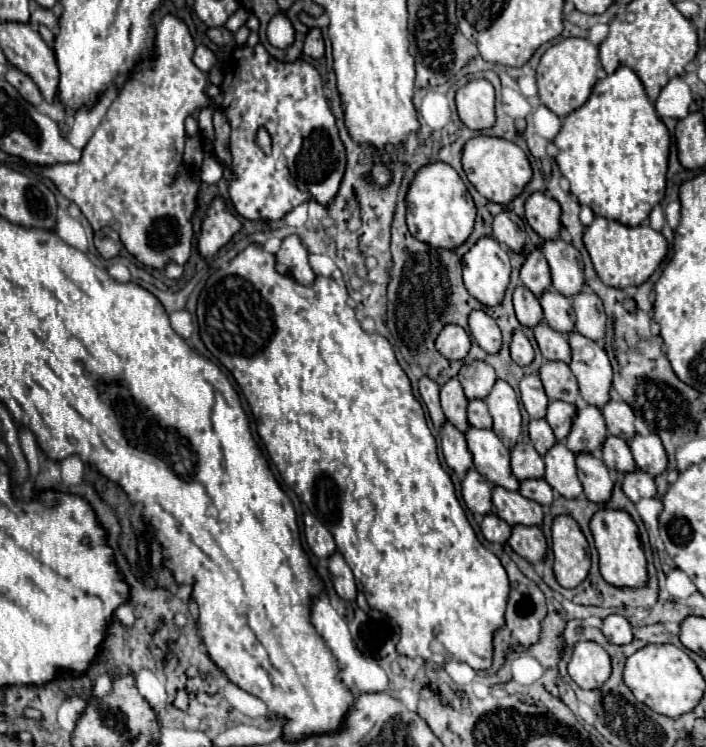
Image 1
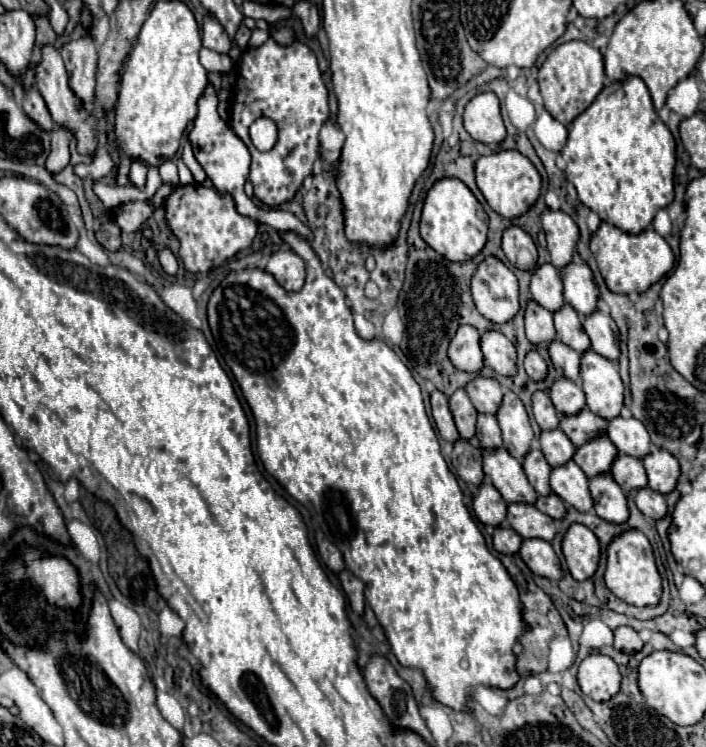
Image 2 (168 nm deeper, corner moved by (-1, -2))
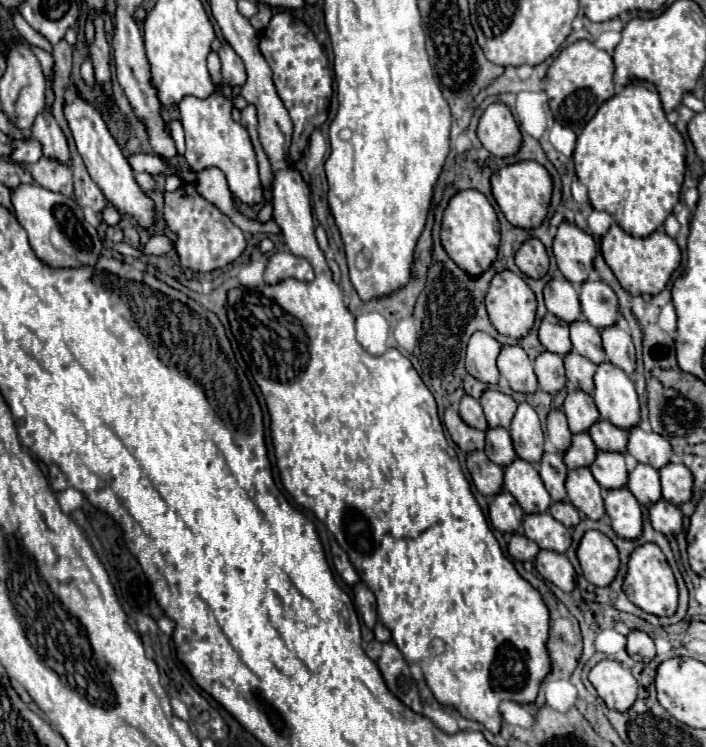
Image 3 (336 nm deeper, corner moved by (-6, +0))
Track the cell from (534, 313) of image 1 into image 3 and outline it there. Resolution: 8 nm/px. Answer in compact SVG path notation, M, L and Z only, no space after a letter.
M546 313L546 317L542 319L538 337L540 337L542 345L556 355L564 357L572 351L572 343L570 343L570 337L568 337L568 323L560 321L552 313Z

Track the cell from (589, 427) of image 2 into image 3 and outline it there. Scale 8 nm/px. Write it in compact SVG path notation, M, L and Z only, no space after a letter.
M604 419L594 423L588 433L600 451L624 453L624 445L628 445L628 431L622 431Z

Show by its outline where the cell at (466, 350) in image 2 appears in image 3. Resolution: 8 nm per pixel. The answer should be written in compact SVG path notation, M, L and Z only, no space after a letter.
M474 333L468 349L466 349L466 369L472 377L476 377L482 383L496 385L500 379L500 371L496 367L496 357L500 355L502 345L486 335L486 333Z

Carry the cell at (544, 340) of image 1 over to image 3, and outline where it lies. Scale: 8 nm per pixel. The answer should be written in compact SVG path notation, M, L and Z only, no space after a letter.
M572 351L564 357L564 365L566 365L566 377L568 377L570 389L580 389L584 393L592 393L592 377L596 373L596 365L592 361L588 361L586 357L578 355L576 351Z

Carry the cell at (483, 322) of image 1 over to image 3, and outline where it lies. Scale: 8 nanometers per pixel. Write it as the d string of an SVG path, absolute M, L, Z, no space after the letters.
M520 345L502 347L498 357L498 369L502 377L510 383L510 387L518 393L536 393L538 379L532 367L532 361L524 353Z

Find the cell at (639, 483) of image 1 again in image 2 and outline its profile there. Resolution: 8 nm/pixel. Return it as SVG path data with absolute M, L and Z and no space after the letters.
M643 487L643 489L637 489L637 495L635 495L635 503L639 507L639 511L651 519L659 519L667 513L667 503L665 503L665 497L657 491L653 491L651 487Z

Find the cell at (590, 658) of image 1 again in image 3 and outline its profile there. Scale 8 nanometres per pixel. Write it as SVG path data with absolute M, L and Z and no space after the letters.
M604 659L590 671L590 681L596 687L598 695L604 699L608 709L614 711L628 711L638 693L638 683L634 675L622 667L618 661Z

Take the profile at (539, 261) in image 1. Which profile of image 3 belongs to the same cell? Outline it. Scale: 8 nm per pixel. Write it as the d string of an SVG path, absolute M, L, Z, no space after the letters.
M556 275L544 289L544 301L550 313L558 319L572 323L580 319L580 301L576 287L562 275Z

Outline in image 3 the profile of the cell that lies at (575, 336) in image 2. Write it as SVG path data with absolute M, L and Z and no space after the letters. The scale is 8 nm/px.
M584 319L574 321L570 325L570 339L572 339L574 351L580 353L582 357L590 359L596 365L606 361L604 347L600 345L600 331L596 327L588 325L588 321L584 321Z

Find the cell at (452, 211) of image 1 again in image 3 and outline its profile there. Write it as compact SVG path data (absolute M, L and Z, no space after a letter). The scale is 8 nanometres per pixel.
M474 189L456 193L448 203L448 209L444 211L440 239L446 253L452 257L452 261L456 261L456 265L460 265L460 269L470 275L484 273L484 269L488 269L496 261L500 245L500 223L490 201Z

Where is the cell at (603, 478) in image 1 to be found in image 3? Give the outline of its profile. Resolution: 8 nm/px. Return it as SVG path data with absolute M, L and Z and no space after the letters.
M626 487L610 489L604 503L610 525L618 537L632 541L642 535L642 507Z

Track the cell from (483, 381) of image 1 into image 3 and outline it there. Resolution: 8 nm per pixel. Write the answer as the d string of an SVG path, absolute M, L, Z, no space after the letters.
M486 391L480 399L488 427L510 427L510 421L516 413L516 401L510 395L504 395L500 391Z

